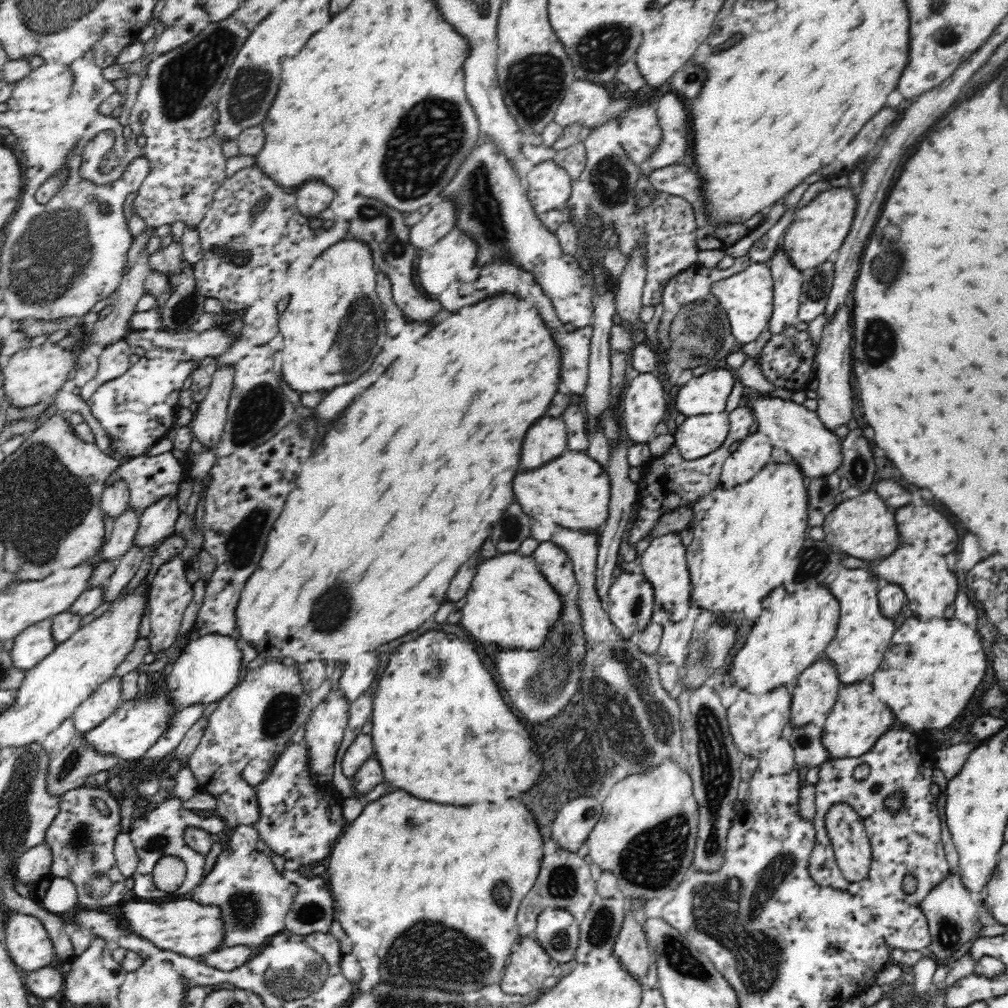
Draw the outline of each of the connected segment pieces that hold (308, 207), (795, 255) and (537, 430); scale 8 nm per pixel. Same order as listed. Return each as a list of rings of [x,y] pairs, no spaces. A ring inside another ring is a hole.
[[[308,182],[295,192],[297,207],[304,217],[312,218],[326,210],[334,200],[334,190],[322,182]]]
[[[848,186],[832,187],[830,190],[819,193],[806,205],[797,207],[794,221],[785,230],[779,247],[788,255],[790,263],[799,271],[813,269],[824,264],[833,259],[848,236],[856,206],[857,199],[854,199],[854,193]]]
[[[544,416],[524,436],[520,468],[538,468],[566,452],[567,430],[560,417]]]

